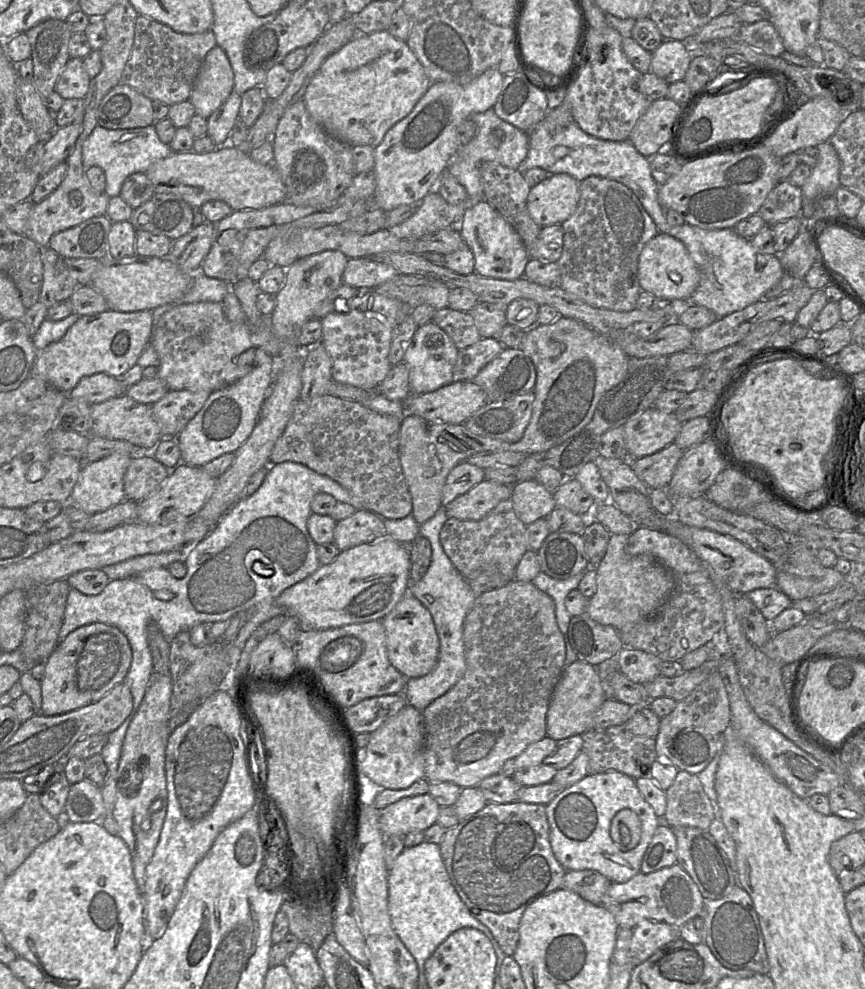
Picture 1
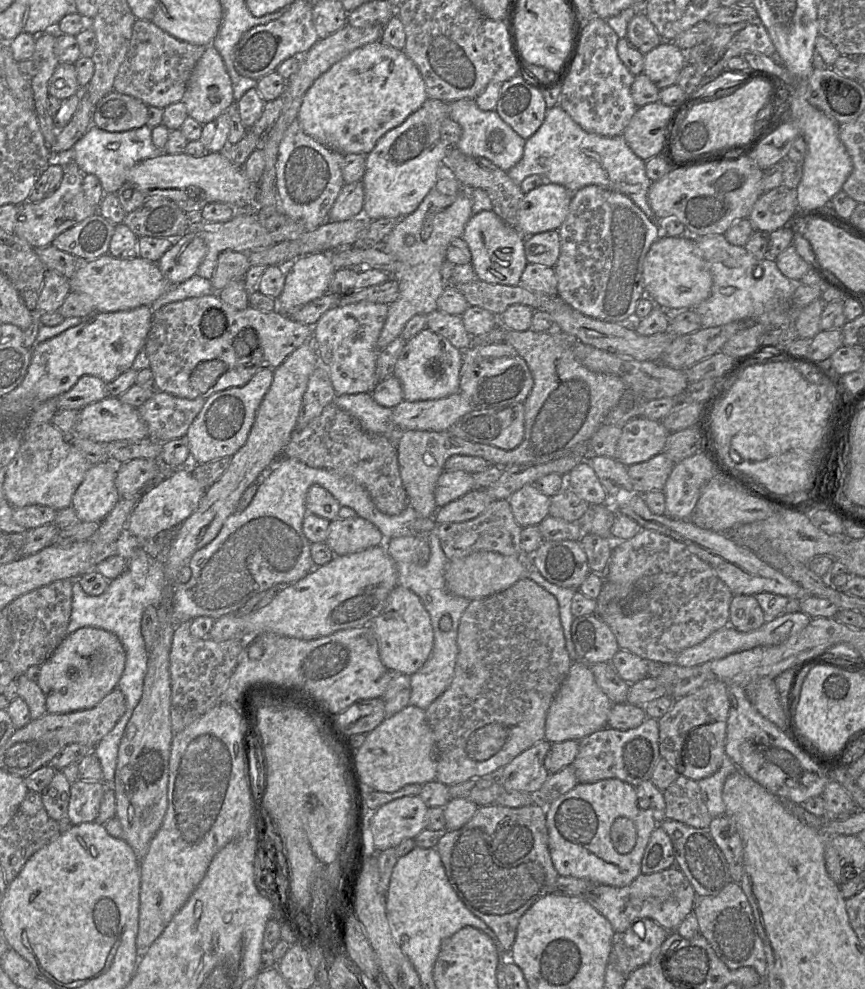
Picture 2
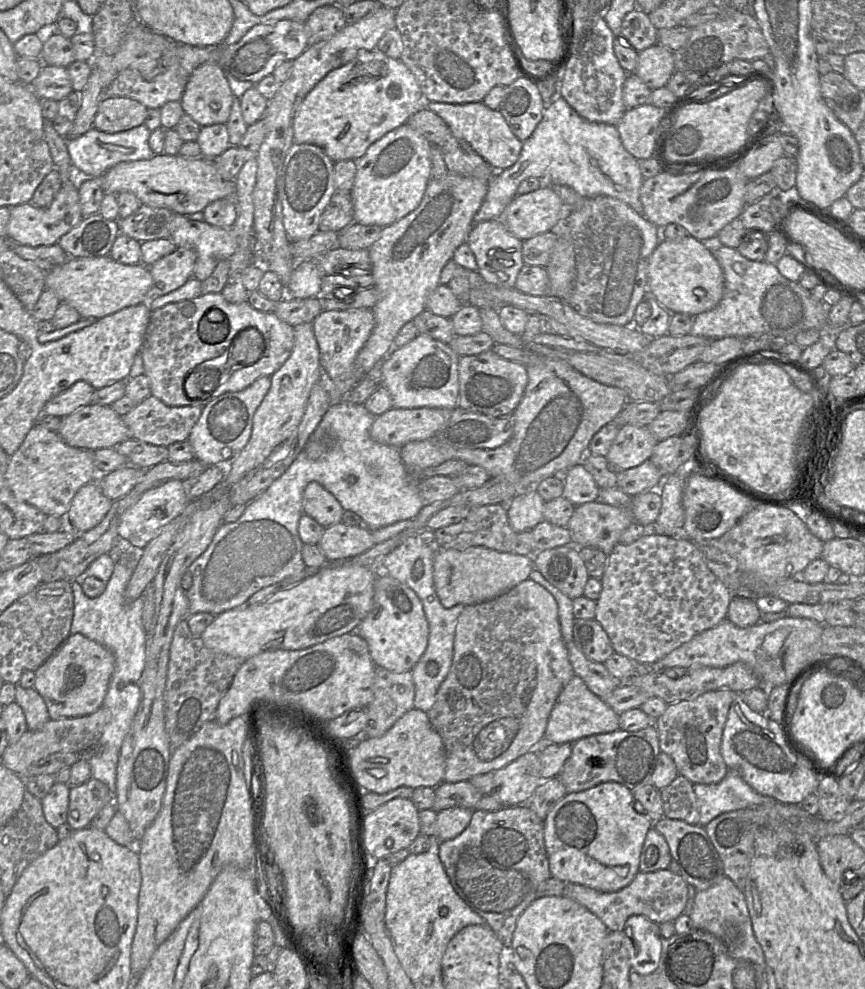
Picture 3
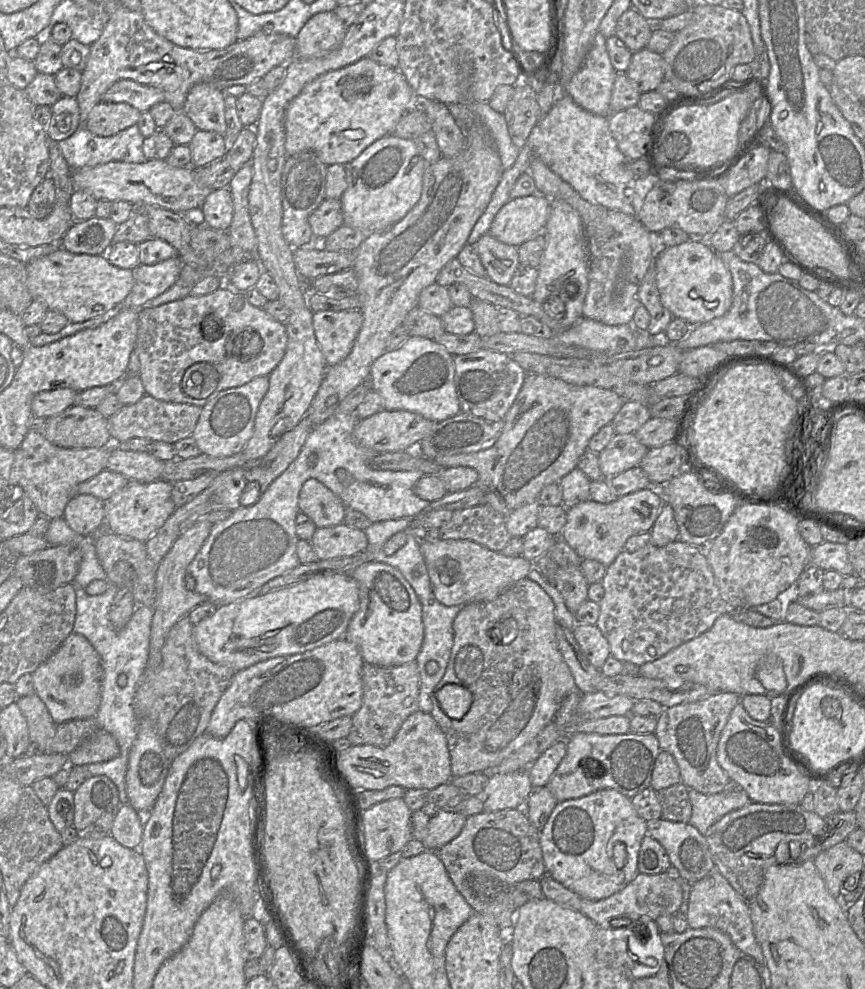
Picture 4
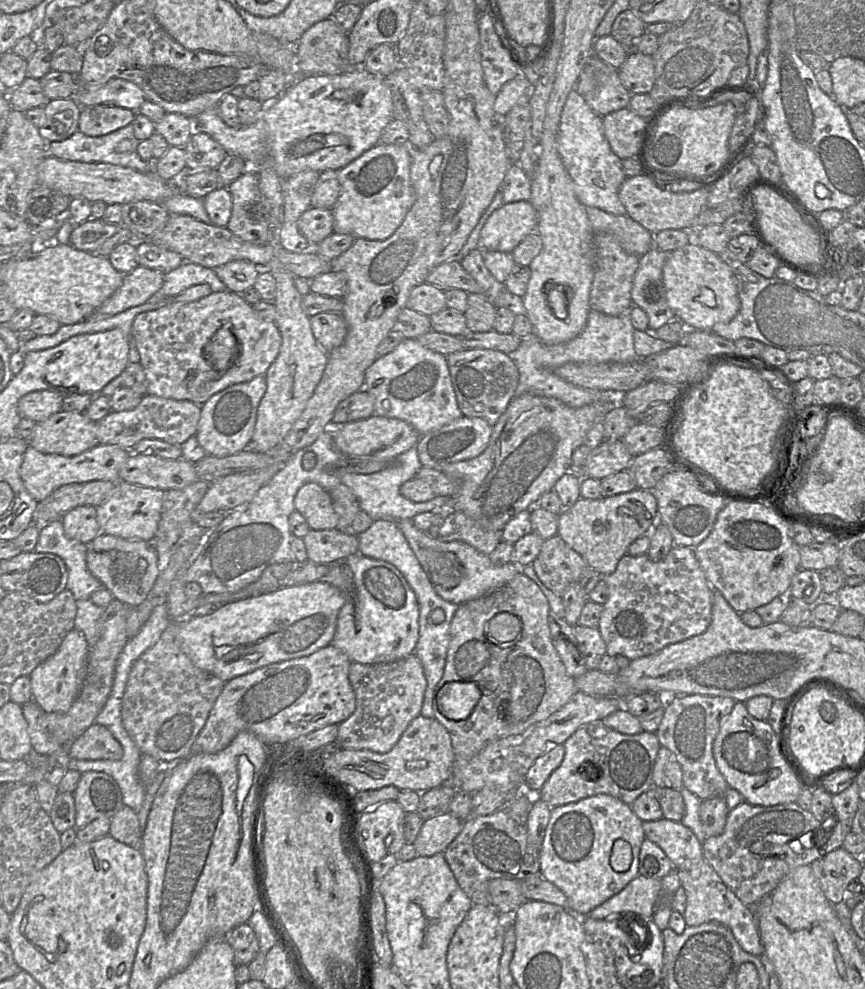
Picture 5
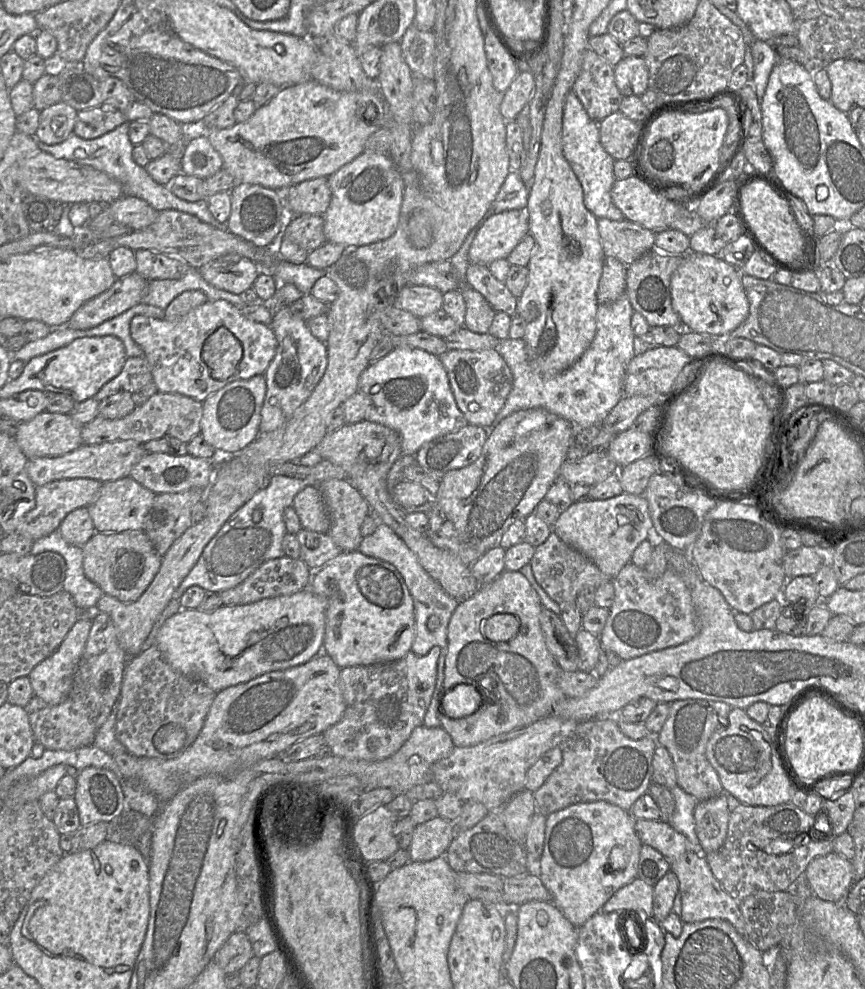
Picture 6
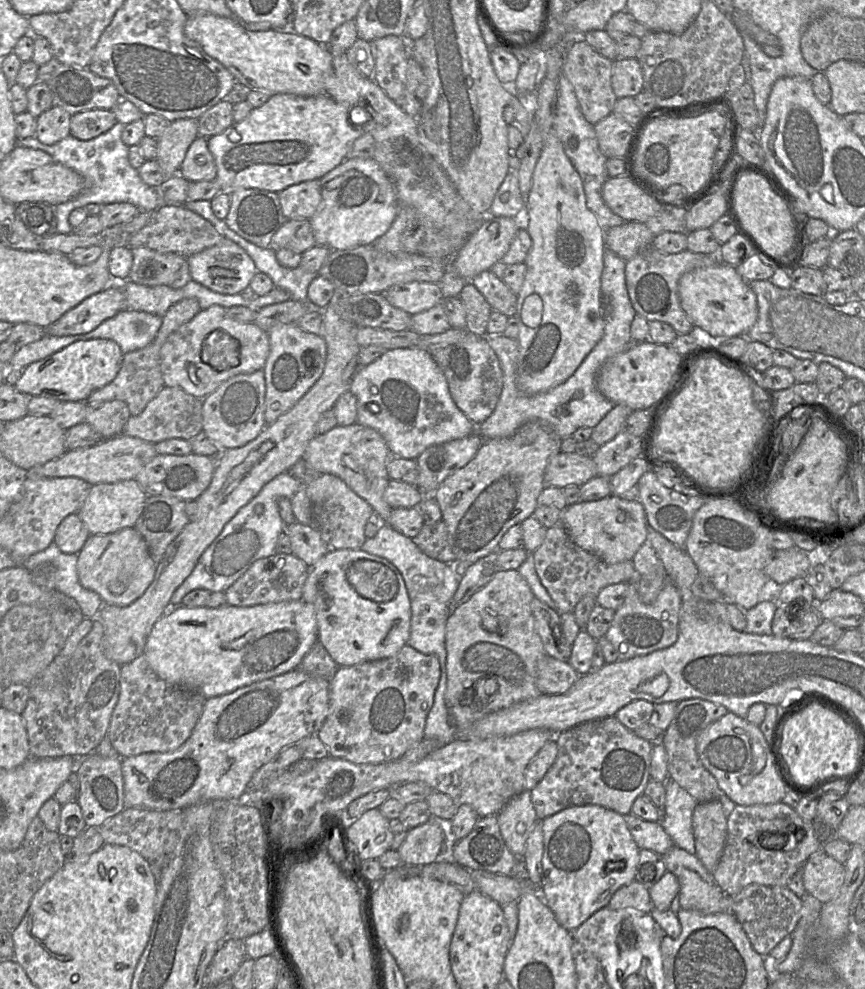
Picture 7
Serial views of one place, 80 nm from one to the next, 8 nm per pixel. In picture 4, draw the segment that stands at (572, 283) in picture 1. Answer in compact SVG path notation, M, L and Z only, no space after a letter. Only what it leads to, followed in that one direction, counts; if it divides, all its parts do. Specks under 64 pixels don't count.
M608 210L606 213L602 214L600 217L591 221L585 225L585 234L587 239L588 251L589 251L589 288L586 295L586 299L583 306L583 318L592 319L598 322L601 322L605 325L617 326L622 324L631 324L634 313L637 307L640 306L640 301L638 299L638 290L639 286L646 275L650 265L656 259L658 254L661 252L661 245L655 243L655 236L649 232L645 226L634 216L628 215L616 210Z

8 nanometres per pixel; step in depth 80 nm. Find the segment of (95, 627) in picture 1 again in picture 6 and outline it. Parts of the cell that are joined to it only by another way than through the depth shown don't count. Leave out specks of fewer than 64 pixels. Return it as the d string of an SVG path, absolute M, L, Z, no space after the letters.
M80 618L69 630L58 649L51 656L37 664L27 676L34 695L41 698L47 704L58 705L68 697L74 674L85 649L92 622L88 618Z

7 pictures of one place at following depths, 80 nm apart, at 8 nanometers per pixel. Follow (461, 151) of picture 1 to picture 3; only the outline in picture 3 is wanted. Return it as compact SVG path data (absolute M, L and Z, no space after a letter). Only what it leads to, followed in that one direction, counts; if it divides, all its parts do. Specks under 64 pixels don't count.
M431 102L428 103L427 109L440 116L449 126L452 135L466 141L495 171L510 168L518 160L523 142L512 133L503 115L498 110L490 109L483 102L464 104Z

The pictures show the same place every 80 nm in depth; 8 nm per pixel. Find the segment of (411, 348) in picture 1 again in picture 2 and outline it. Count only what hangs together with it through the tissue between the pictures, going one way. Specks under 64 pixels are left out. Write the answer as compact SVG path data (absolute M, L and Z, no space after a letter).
M426 327L406 342L393 375L401 383L404 400L436 400L459 392L461 366L461 351Z

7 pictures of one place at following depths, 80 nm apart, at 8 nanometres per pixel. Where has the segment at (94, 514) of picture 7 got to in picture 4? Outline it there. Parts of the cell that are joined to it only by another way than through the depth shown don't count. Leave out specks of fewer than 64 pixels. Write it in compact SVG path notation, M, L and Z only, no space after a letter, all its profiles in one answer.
M157 480L152 483L129 481L122 489L114 493L105 502L105 523L108 532L122 538L146 542L154 535L176 509L171 492L173 483Z

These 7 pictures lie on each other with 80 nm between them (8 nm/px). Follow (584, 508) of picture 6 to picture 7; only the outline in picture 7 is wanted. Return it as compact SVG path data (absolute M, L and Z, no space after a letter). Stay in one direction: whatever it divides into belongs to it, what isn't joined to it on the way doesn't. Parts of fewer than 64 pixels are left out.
M610 495L597 501L577 502L562 512L560 524L575 545L607 564L632 560L638 549L647 542L648 522L639 500L625 500Z

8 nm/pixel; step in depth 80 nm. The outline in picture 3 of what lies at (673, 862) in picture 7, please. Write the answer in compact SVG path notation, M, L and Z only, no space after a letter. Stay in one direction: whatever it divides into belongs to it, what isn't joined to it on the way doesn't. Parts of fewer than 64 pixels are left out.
M724 876L712 887L697 891L690 918L695 929L714 935L732 958L751 961L765 968L764 953L753 932L745 895L730 878Z

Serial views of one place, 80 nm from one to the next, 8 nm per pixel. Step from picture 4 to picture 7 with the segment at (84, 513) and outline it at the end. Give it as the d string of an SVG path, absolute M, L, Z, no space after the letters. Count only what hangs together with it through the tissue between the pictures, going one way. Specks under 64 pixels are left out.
M78 513L65 517L56 529L53 542L66 554L78 554L90 533Z

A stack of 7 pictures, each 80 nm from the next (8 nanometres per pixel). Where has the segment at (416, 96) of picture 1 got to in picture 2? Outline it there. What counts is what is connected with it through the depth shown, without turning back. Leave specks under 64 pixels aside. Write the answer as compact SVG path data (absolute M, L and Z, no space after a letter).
M379 40L353 50L319 76L304 95L297 119L305 134L328 148L343 155L367 155L386 132L401 125L428 98L424 80L413 61L403 50Z

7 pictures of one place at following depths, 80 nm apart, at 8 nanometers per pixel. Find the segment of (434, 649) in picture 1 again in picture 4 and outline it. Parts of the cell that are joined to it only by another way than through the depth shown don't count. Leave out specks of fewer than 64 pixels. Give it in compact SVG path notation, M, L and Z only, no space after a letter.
M368 562L350 575L359 587L360 606L342 638L359 649L366 664L394 667L415 661L424 639L422 605L401 572L387 564Z

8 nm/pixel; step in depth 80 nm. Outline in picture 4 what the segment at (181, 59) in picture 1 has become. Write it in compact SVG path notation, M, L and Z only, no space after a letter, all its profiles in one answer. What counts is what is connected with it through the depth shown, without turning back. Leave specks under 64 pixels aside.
M121 79L104 93L102 101L127 103L140 112L145 112L155 104L165 101L165 96L159 88L139 84L129 79Z

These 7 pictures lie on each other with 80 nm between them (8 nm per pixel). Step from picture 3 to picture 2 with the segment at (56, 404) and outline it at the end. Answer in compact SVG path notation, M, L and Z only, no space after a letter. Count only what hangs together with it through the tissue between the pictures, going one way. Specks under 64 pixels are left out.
M82 376L69 391L56 397L57 409L80 411L107 397L107 383L95 376Z

